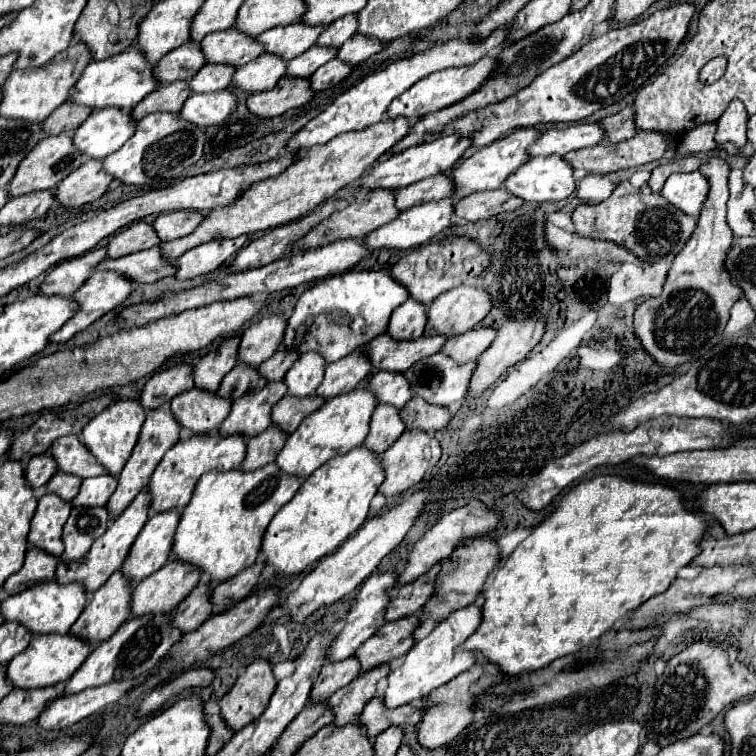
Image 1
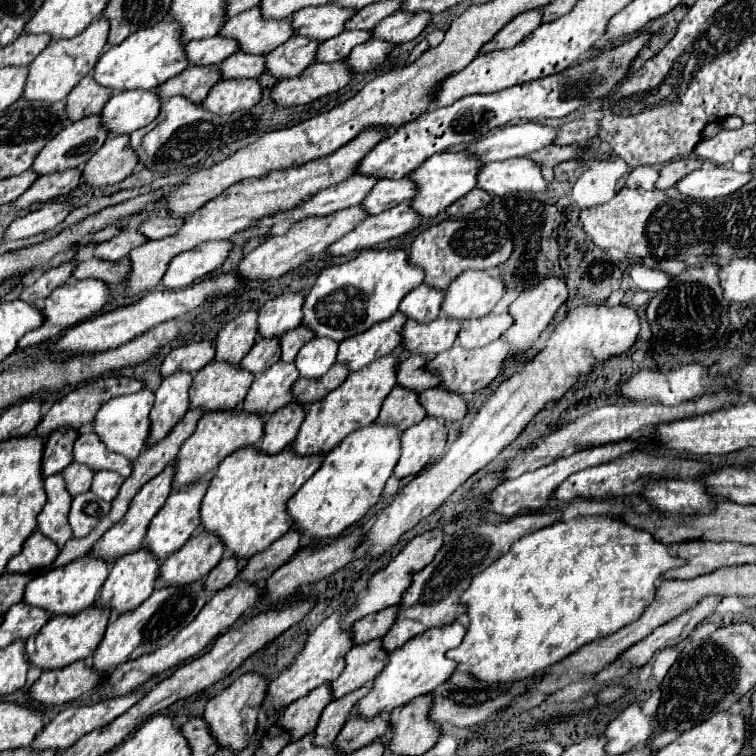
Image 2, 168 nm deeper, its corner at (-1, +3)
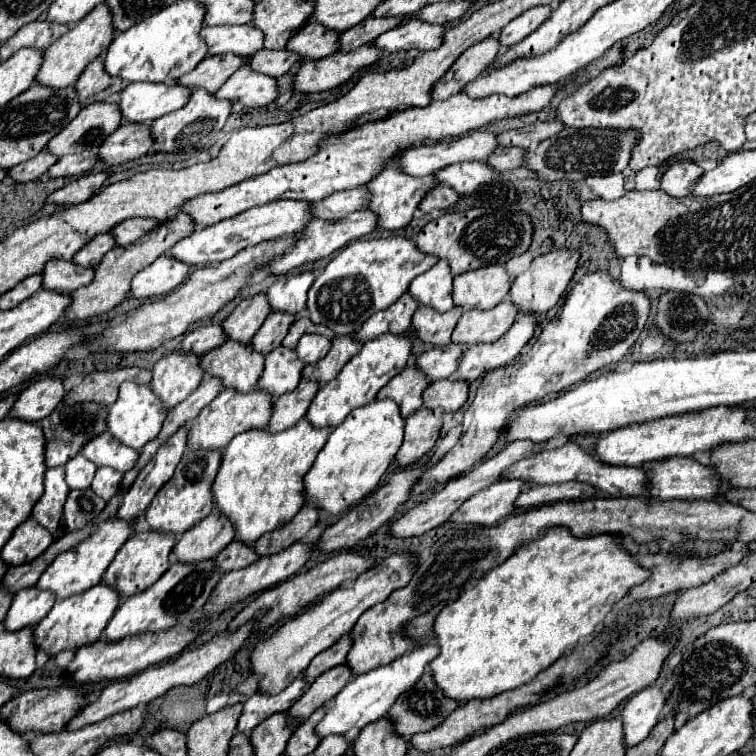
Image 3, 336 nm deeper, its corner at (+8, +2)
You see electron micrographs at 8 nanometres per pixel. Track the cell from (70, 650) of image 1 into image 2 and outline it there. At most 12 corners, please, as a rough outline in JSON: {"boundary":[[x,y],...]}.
{"boundary":[[110,612],[50,618],[26,640],[30,666],[58,670],[90,658]]}

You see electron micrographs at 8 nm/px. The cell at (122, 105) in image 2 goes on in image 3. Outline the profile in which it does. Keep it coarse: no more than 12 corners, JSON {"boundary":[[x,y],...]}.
{"boundary":[[131,83],[121,91],[127,121],[149,123],[185,107],[193,89]]}

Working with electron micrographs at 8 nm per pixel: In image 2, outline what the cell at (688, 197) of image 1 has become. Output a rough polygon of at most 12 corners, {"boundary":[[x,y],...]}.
{"boundary":[[704,166],[676,184],[690,198],[712,200],[752,180],[724,166]]}

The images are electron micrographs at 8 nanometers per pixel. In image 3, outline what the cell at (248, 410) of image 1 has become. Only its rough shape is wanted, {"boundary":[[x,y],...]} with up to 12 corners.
{"boundary":[[279,345],[265,355],[259,389],[279,397],[297,387],[305,363]]}

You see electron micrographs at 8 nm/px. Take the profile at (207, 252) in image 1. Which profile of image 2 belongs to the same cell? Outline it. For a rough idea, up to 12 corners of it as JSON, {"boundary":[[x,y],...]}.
{"boundary":[[212,240],[180,252],[162,278],[180,290],[222,268],[234,244]]}

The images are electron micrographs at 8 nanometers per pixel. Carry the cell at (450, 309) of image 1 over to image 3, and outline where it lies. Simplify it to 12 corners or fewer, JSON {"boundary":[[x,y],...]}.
{"boundary":[[505,265],[453,279],[453,301],[493,309],[511,289]]}

